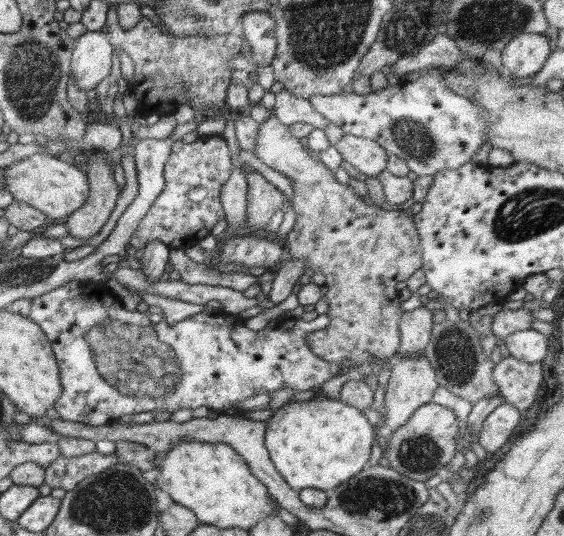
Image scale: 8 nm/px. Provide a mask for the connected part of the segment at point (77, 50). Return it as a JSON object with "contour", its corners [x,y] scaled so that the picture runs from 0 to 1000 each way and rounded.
{"contour":[[[156,58],[133,75],[126,103],[126,146],[142,170],[167,168],[195,140],[200,88],[190,63]]]}

